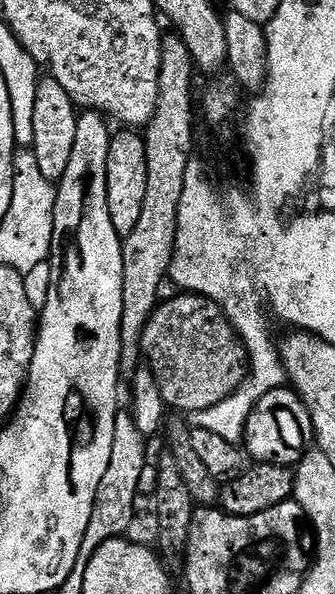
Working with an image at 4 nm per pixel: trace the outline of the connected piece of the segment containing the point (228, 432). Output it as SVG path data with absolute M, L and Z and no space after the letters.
M251 316L245 317L243 328L241 324L241 339L243 345L247 347L249 361L249 371L246 380L243 381L243 385L233 394L229 394L229 398L217 402L217 406L209 406L209 410L192 412L189 416L191 428L213 430L213 434L219 435L220 438L225 438L225 442L233 442L234 444L239 444L244 439L247 423L249 422L249 414L253 414L255 403L261 398L265 398L265 394L269 394L269 390L277 390L288 383L280 345L277 340L274 340L267 333L265 321L255 321Z

